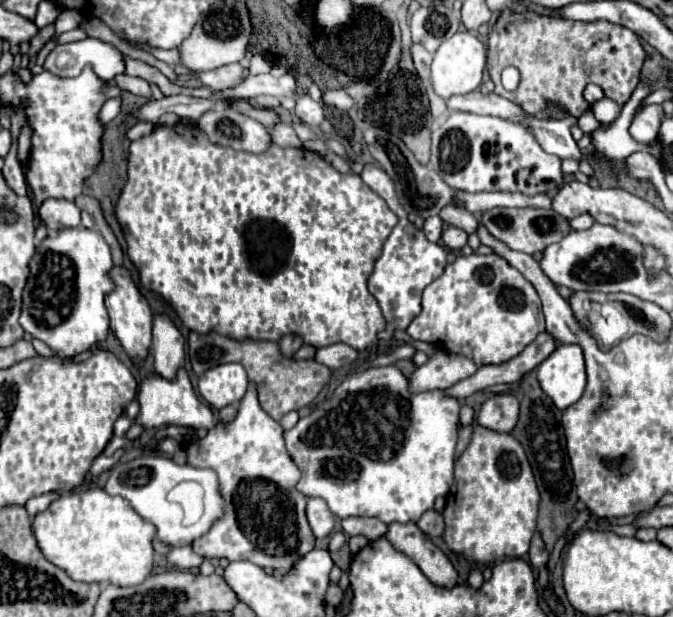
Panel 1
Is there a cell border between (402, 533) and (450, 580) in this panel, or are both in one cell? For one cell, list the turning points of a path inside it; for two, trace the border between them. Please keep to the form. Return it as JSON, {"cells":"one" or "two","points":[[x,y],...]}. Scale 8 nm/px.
{"cells":"one","points":[[400,542]]}

